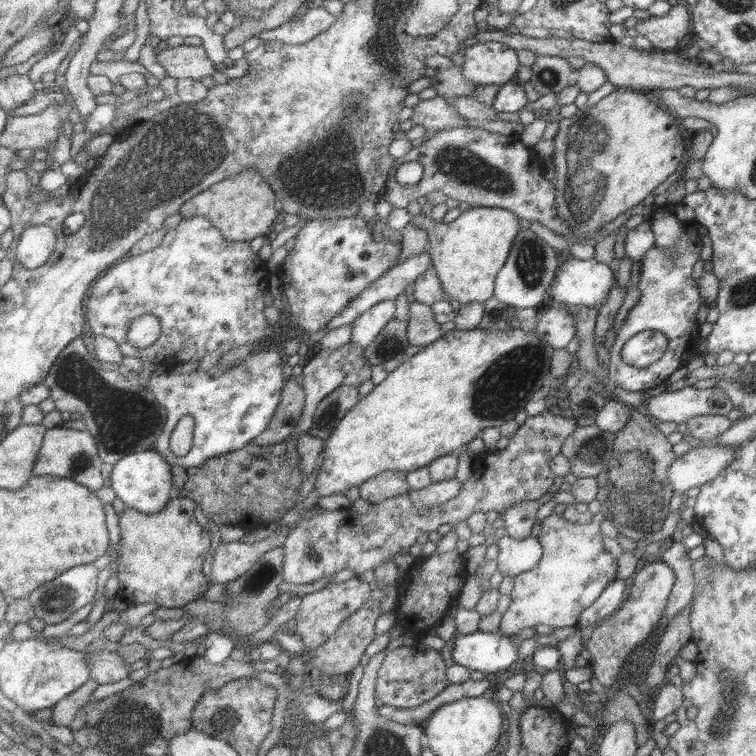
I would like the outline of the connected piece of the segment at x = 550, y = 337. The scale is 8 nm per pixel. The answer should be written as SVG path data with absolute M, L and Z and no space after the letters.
M549 308L538 315L533 330L554 349L564 349L575 336L575 318L565 308Z

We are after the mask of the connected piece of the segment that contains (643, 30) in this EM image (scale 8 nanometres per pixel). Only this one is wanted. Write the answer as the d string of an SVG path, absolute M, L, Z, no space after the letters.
M676 3L663 16L639 19L634 29L637 35L649 40L652 50L670 51L683 36L691 33L690 9Z

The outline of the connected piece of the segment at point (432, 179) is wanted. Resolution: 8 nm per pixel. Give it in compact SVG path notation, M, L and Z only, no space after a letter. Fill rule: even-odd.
M466 124L441 129L397 158L388 174L385 200L392 209L402 209L411 200L441 191L450 204L464 202L469 207L507 210L519 220L537 222L559 235L567 235L571 233L570 229L556 214L554 183L543 177L541 166L540 157L522 145L516 133L502 136ZM403 162L417 162L423 166L423 174L417 184L399 184L395 180L395 168Z

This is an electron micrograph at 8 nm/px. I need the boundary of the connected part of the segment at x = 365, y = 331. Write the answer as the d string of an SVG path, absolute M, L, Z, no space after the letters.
M393 300L377 302L353 320L350 342L364 350L365 346L379 334L379 330L392 319L395 303Z

